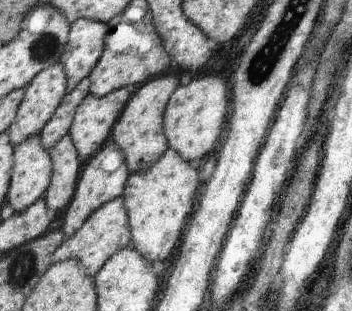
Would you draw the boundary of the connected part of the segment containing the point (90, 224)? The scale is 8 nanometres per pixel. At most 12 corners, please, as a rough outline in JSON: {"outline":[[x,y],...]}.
{"outline":[[124,197],[99,208],[55,252],[95,277],[132,246]]}

